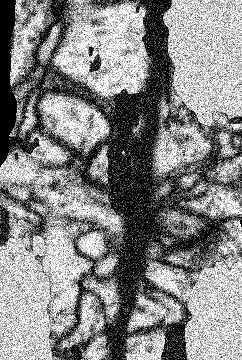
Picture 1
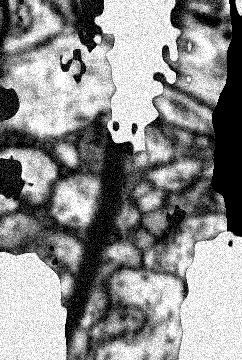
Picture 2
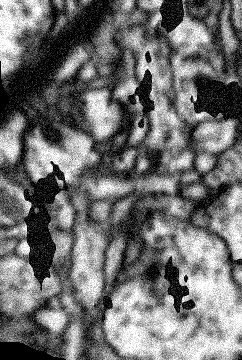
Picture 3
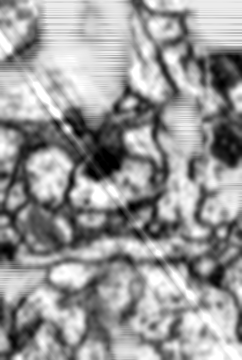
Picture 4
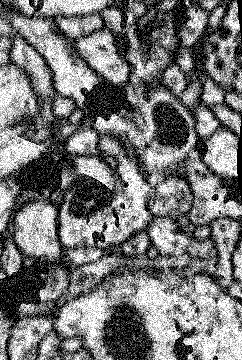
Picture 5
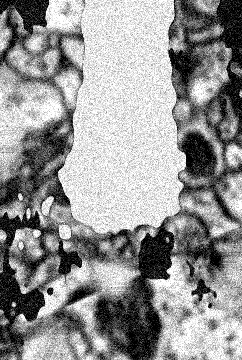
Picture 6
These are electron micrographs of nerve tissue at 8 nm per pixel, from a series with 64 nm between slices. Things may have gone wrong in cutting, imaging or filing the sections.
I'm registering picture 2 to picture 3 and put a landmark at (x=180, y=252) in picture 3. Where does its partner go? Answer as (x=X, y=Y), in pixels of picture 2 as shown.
(x=139, y=296)

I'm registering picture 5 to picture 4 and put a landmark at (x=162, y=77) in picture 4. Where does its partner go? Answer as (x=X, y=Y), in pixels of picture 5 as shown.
(x=93, y=75)

